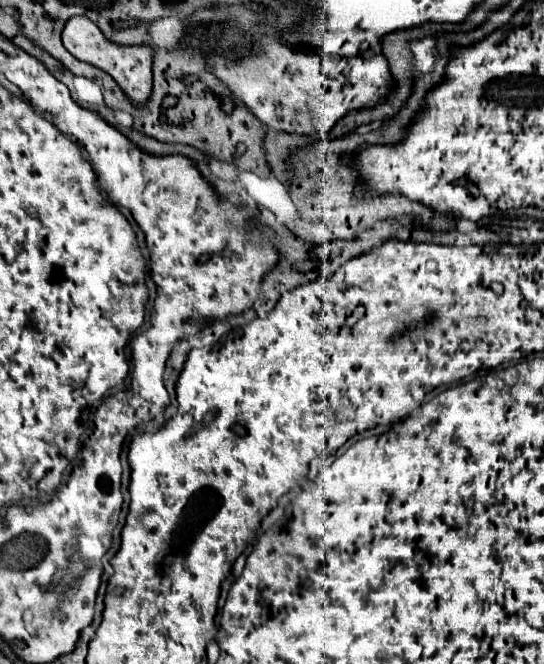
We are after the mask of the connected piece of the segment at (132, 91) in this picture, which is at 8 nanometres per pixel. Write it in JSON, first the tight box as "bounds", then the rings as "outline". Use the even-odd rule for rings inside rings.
{"bounds":[63,16,153,106],"outline":[[[73,16],[65,24],[63,30],[63,46],[77,58],[87,64],[93,64],[101,70],[105,70],[119,88],[127,94],[127,98],[135,106],[145,106],[151,98],[151,64],[153,64],[153,50],[149,46],[119,46],[113,42],[107,42],[99,26],[89,20],[87,16]]]}

